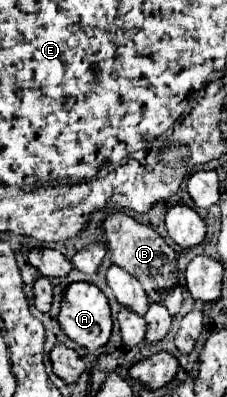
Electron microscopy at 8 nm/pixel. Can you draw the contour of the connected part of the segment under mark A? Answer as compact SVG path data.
M71 282L61 298L61 312L59 312L59 324L65 330L65 334L75 340L79 346L85 346L87 350L101 348L109 336L111 336L111 310L107 296L89 282Z

